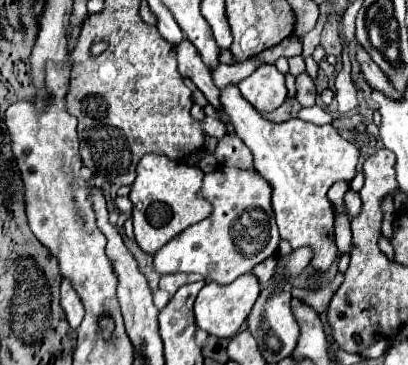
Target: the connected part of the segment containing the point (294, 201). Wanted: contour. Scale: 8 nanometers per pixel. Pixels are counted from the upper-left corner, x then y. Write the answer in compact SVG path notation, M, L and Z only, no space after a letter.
M228 84L220 90L220 102L224 114L228 114L234 126L234 132L254 154L254 168L270 182L274 190L272 208L280 236L288 238L292 248L312 248L312 266L318 272L326 272L338 260L334 232L336 210L326 192L334 182L352 182L352 178L356 176L360 150L352 142L342 138L330 124L316 126L300 118L276 124L262 118L234 84Z

